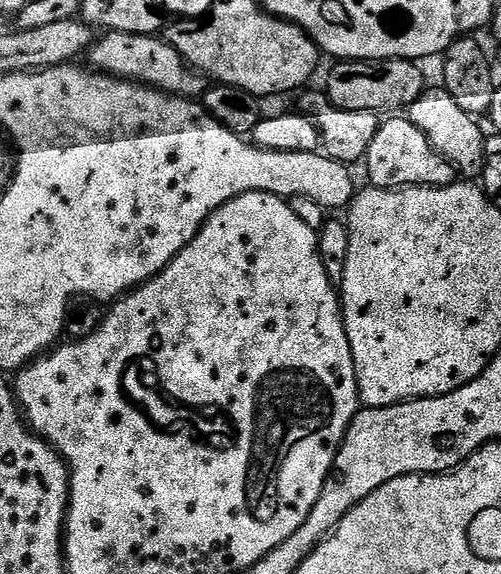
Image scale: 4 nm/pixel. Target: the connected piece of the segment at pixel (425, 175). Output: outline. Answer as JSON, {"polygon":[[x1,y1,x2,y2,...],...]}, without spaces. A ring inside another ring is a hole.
{"polygon":[[394,115,391,121,383,120,376,131,376,139,372,139,372,147,368,147,364,158,366,173,370,176,369,184,376,189,408,189,411,187,429,187,431,189,442,189,446,185,453,185,456,181,456,170,448,159,444,159,428,143,424,131,411,123,409,116]]}

